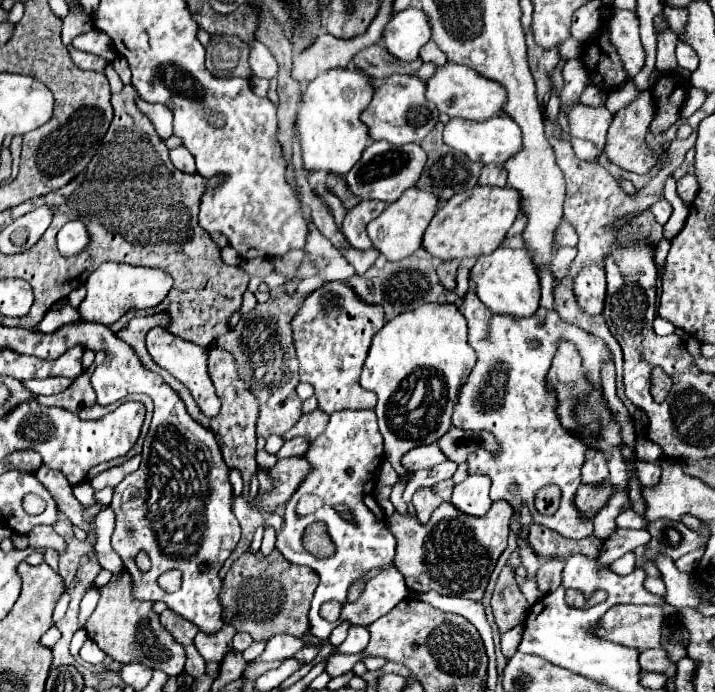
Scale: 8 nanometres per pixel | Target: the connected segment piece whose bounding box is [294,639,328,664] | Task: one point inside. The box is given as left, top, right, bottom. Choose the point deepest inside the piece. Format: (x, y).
(307, 654)

